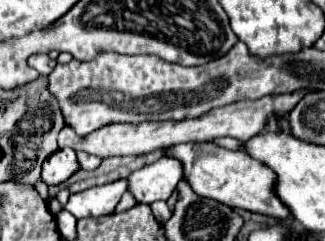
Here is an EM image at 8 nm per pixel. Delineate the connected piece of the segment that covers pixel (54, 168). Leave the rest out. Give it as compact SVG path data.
M62 148L62 150L54 152L50 158L46 158L46 162L42 166L42 180L48 186L58 186L58 184L66 182L78 170L80 170L80 166L78 166L76 152L70 148Z

